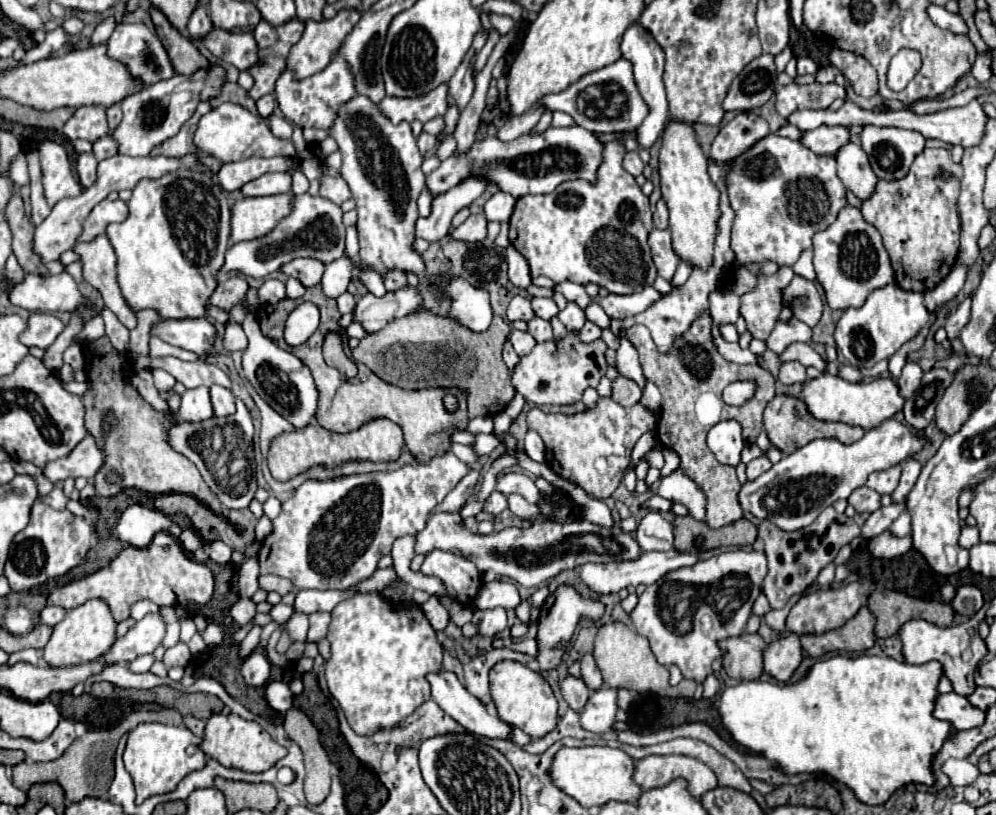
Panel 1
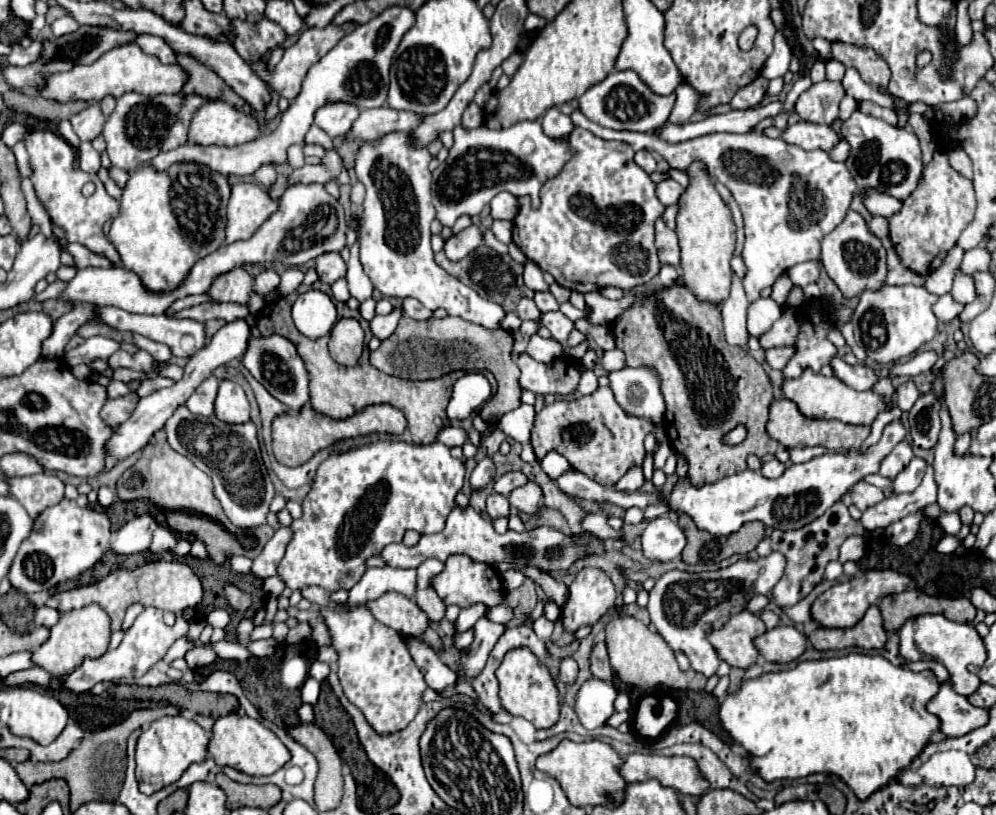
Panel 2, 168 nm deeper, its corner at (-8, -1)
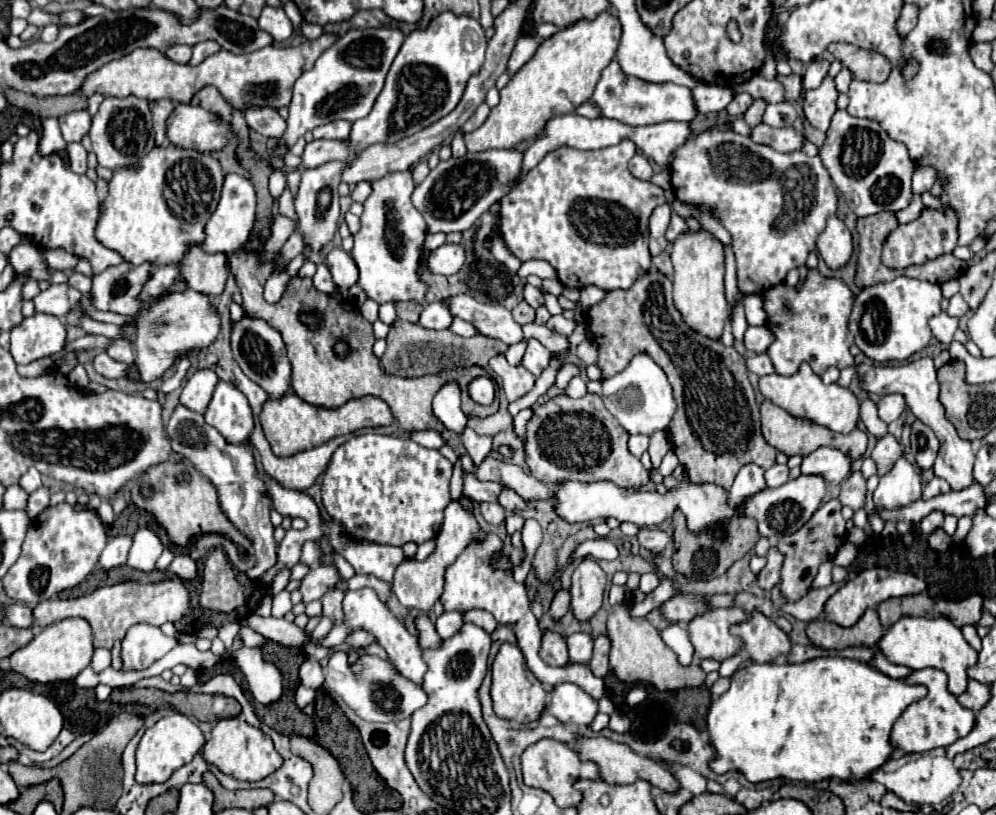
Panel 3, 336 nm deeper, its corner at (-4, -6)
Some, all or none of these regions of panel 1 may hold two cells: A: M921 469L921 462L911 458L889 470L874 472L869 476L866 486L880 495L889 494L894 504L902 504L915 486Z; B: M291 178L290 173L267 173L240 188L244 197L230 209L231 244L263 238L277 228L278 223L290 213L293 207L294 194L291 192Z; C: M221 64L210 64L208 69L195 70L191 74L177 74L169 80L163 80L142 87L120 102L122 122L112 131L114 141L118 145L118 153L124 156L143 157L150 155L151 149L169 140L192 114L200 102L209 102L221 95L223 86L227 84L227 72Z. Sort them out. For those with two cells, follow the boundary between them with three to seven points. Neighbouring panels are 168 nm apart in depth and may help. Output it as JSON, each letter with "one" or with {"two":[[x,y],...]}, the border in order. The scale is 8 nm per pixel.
{"A":{"two":[[902,465],[898,483],[889,494]]},"B":{"two":[[290,191],[267,194],[244,197]]},"C":"one"}

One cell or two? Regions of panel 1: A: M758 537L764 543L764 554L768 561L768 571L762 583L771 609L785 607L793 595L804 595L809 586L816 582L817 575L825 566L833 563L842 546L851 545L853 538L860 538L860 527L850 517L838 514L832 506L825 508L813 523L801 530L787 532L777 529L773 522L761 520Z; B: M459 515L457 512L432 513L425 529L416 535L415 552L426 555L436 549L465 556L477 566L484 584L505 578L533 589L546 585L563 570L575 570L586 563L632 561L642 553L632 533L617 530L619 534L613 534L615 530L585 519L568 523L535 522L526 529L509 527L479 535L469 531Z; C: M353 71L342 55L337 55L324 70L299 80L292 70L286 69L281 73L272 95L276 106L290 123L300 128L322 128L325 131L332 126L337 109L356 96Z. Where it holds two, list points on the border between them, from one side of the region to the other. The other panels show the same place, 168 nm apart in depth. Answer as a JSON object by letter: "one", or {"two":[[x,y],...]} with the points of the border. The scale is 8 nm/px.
{"A":"one","B":"one","C":"one"}

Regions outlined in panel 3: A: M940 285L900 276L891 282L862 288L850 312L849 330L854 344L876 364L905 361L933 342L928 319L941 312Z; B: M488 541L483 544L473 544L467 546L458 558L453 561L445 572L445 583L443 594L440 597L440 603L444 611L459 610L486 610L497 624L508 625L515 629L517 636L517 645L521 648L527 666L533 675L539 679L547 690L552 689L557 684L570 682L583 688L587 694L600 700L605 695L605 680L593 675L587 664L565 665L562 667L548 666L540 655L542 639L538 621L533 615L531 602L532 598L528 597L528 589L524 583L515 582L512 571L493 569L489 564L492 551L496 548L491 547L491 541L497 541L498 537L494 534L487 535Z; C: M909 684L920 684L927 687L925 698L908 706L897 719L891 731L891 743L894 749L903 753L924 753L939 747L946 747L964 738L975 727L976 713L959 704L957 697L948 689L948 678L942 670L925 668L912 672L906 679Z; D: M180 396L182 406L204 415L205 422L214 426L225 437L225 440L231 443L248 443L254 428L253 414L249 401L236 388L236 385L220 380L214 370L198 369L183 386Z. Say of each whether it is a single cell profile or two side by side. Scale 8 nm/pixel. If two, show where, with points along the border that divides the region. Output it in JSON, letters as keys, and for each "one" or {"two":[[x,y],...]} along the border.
{"A":"one","B":"one","C":"one","D":{"two":[[220,380],[214,386],[204,414]]}}

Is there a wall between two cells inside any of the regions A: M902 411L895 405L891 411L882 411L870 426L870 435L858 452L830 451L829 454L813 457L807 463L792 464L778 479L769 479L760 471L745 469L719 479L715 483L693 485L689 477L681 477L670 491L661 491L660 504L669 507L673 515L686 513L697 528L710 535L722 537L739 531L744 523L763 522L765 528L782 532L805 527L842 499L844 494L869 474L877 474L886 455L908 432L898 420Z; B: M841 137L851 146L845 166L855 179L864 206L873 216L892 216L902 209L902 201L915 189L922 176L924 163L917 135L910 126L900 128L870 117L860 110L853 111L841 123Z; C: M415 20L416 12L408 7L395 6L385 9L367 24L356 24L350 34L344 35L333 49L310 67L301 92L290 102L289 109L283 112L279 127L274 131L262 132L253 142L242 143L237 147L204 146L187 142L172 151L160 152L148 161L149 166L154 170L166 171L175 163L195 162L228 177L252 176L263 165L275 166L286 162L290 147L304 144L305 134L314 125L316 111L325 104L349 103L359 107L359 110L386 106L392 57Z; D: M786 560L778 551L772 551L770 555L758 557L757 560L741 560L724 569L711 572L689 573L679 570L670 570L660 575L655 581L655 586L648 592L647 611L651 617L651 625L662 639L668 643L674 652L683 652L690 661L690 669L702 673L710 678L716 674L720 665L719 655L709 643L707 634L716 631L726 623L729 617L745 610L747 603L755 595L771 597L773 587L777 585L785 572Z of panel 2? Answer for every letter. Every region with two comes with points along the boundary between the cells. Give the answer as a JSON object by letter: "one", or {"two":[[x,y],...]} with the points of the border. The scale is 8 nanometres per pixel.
{"A":{"two":[[897,420],[891,420],[882,429],[876,443],[866,451],[857,452]]},"B":{"two":[[863,195],[870,189],[874,189],[893,196],[901,202]]},"C":"one","D":"one"}

